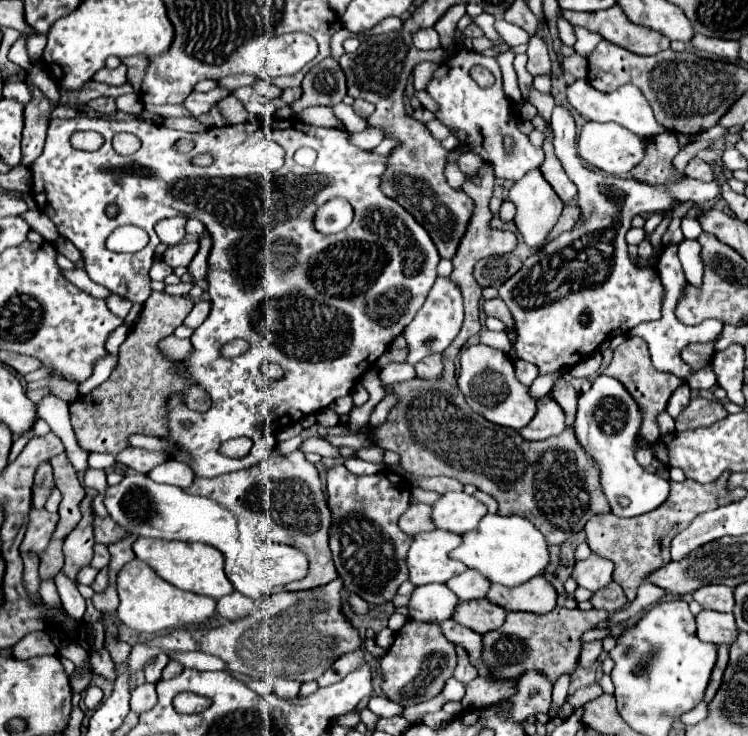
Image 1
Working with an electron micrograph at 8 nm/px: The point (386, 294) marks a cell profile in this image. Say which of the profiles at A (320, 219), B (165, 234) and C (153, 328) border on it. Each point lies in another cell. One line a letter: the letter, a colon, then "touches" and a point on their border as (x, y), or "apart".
A: touches (324, 203)
B: touches (165, 218)
C: touches (182, 399)

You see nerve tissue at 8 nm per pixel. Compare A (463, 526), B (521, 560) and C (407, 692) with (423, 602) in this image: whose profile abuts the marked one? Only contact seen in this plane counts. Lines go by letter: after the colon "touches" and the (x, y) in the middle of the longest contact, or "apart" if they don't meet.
A: apart
B: apart
C: touches (422, 621)

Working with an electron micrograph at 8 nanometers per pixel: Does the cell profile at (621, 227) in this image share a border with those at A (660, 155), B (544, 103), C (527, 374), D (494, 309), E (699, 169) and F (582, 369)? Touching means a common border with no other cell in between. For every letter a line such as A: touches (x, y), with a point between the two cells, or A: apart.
A: touches (652, 183)
B: touches (550, 117)
C: touches (531, 363)
D: touches (508, 310)
E: touches (699, 179)
F: touches (585, 358)

